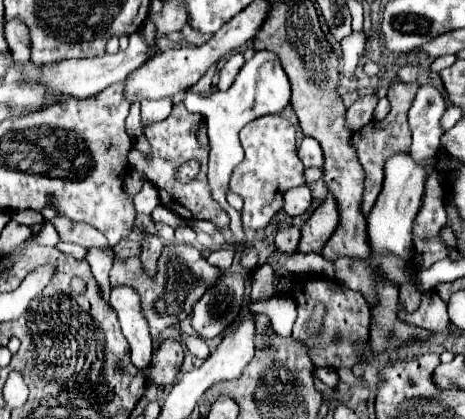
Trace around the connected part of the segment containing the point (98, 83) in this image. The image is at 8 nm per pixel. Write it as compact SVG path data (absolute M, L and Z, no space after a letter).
M132 34L130 36L130 46L128 50L120 50L118 54L104 54L104 56L94 56L94 58L82 58L82 60L58 60L40 66L40 78L38 82L46 86L52 92L60 92L64 98L88 98L92 94L102 92L110 84L122 82L130 70L136 70L142 66L146 60L150 60L154 54L158 54L160 48L156 44L148 44L144 36Z

